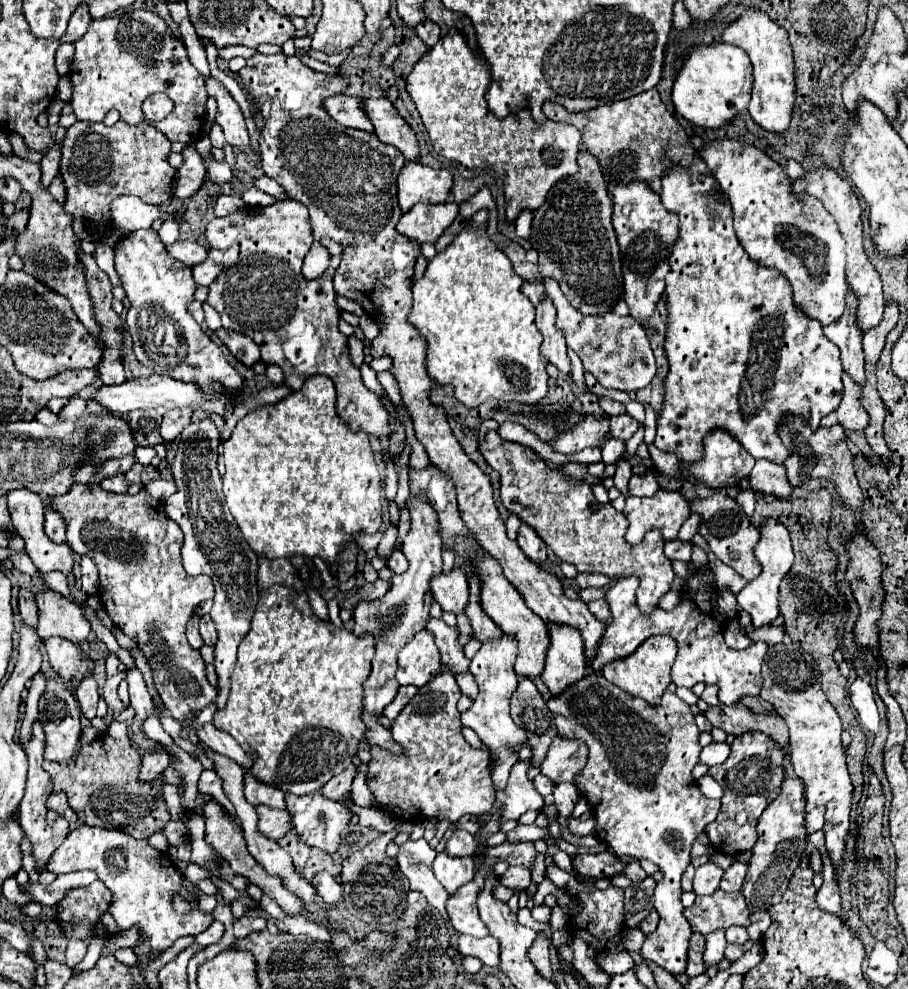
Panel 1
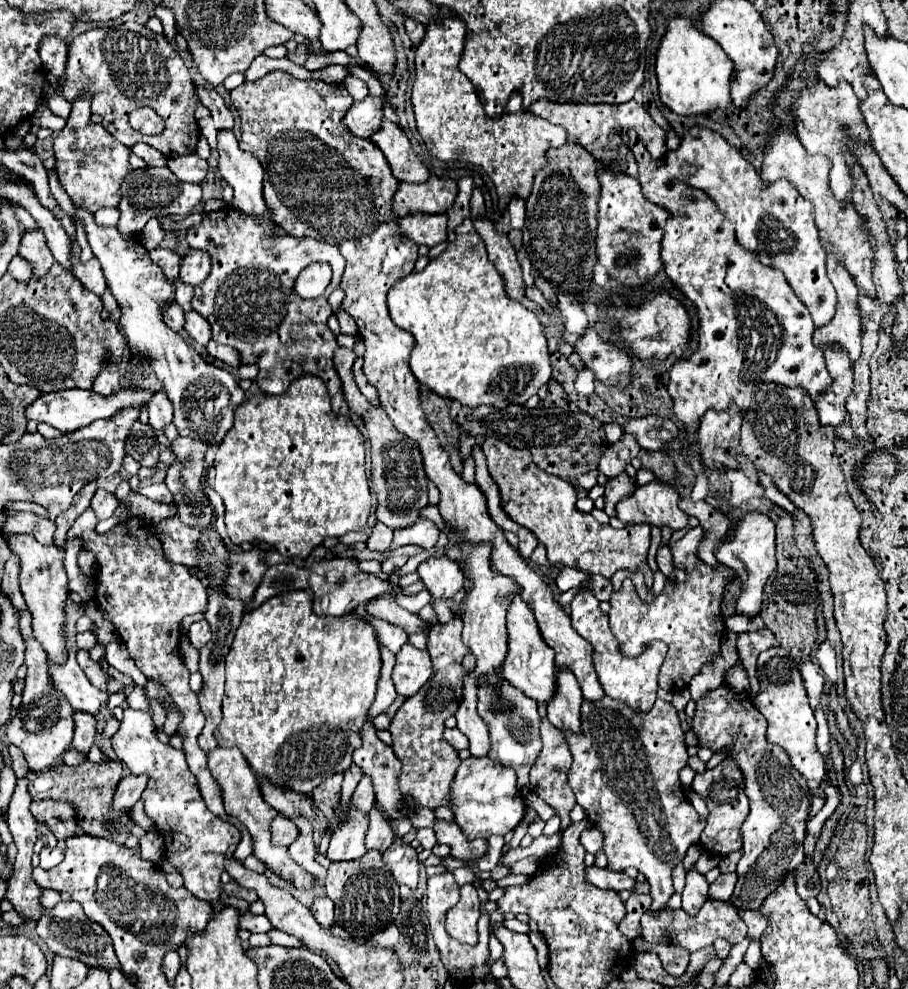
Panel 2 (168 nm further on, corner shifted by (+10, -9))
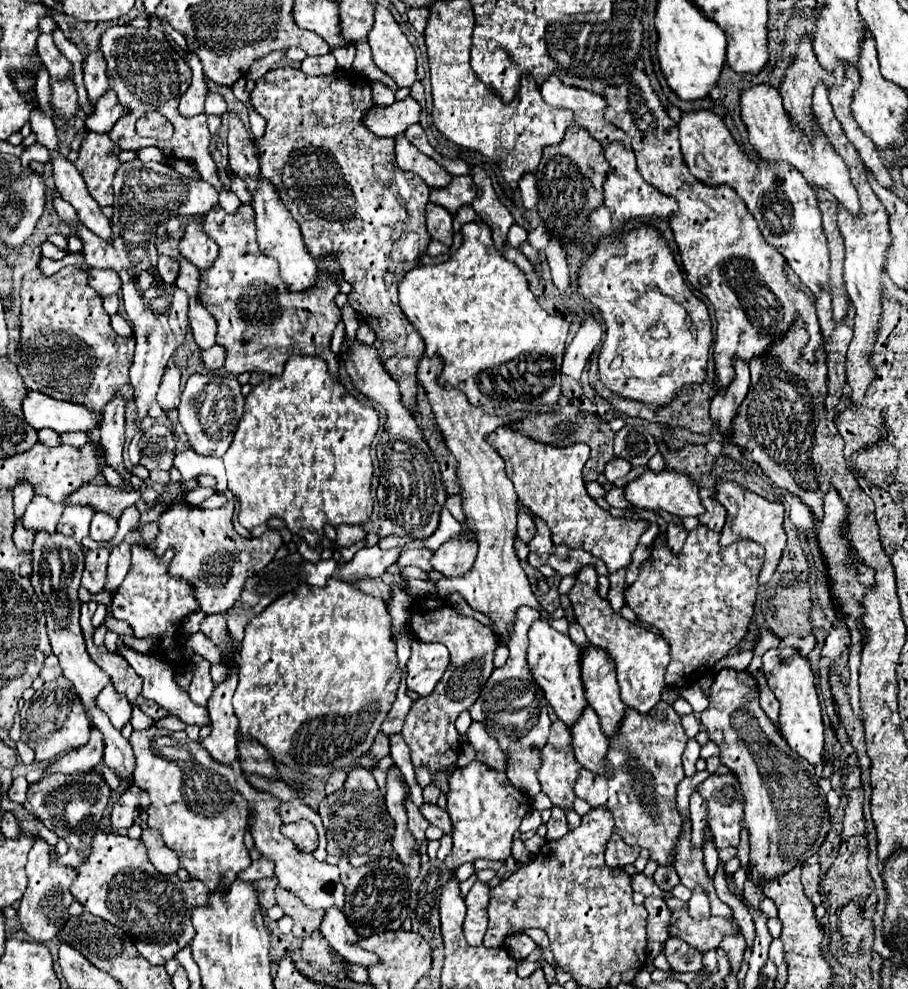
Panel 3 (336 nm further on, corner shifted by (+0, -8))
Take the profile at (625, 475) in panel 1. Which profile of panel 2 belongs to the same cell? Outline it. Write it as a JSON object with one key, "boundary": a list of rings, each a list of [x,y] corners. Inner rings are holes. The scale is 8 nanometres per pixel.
{"boundary":[[[624,432],[622,438],[614,446],[606,448],[598,470],[602,474],[606,474],[606,478],[614,478],[626,470],[626,466],[634,456],[638,456],[638,452],[640,452],[640,444],[638,444],[636,436]]]}

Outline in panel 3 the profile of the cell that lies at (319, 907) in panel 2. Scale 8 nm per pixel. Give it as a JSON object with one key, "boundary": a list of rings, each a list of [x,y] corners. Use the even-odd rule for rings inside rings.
{"boundary":[[[330,907],[328,909],[328,913],[322,919],[320,933],[330,943],[330,947],[336,949],[344,959],[348,959],[352,963],[358,963],[362,967],[368,967],[368,965],[376,963],[376,955],[374,953],[364,951],[364,949],[348,943],[348,941],[356,941],[358,935],[356,935],[356,931],[352,929],[352,925],[346,921],[344,913],[338,907]]]}

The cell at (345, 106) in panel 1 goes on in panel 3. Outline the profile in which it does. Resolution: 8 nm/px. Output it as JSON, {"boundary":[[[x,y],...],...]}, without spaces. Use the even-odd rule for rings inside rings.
{"boundary":[[[406,97],[388,107],[372,105],[372,109],[364,115],[364,125],[378,137],[396,137],[404,133],[408,125],[418,123],[418,117],[420,105],[412,97]]]}

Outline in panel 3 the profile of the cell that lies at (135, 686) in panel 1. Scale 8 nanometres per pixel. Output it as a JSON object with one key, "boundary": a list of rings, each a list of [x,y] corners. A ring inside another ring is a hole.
{"boundary":[[[156,725],[142,729],[142,731],[132,731],[130,735],[130,745],[134,749],[136,757],[136,767],[134,767],[134,783],[148,791],[150,795],[150,807],[148,807],[148,827],[160,831],[164,843],[176,851],[180,857],[180,867],[190,873],[192,879],[204,881],[204,885],[210,889],[210,893],[218,891],[220,883],[224,889],[234,883],[236,873],[244,871],[252,861],[250,853],[244,845],[244,833],[246,833],[246,801],[236,793],[234,787],[234,777],[232,769],[226,765],[220,765],[218,761],[212,759],[212,755],[206,753],[206,749],[200,743],[192,743],[188,747],[188,753],[172,753],[178,749],[160,749],[160,729]]]}

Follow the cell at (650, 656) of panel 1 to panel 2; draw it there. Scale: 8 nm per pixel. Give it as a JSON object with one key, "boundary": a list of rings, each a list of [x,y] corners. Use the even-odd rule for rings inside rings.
{"boundary":[[[582,588],[574,600],[572,600],[572,628],[594,646],[594,666],[598,672],[598,678],[602,682],[604,692],[614,698],[620,700],[624,704],[628,704],[632,710],[638,712],[648,712],[656,700],[656,690],[658,690],[658,670],[666,658],[668,646],[660,640],[650,642],[650,646],[646,646],[646,650],[636,656],[636,658],[626,658],[620,650],[618,650],[618,640],[612,636],[612,630],[608,626],[608,616],[600,610],[598,606],[600,602],[594,598],[592,590]]]}

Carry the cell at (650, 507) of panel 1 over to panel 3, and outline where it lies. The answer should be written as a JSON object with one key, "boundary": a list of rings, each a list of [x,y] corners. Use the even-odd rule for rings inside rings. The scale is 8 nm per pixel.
{"boundary":[[[646,471],[644,475],[640,475],[638,479],[630,481],[626,485],[626,499],[634,505],[634,507],[644,507],[648,511],[668,511],[680,519],[684,517],[700,517],[704,513],[704,507],[700,503],[700,495],[698,495],[698,485],[696,481],[692,481],[690,477],[684,477],[682,473],[676,471]]]}

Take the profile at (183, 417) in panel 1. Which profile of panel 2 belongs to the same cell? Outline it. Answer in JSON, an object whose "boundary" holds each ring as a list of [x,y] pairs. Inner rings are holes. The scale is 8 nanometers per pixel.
{"boundary":[[[164,390],[154,392],[154,398],[150,398],[146,408],[150,412],[150,426],[152,428],[162,430],[164,426],[168,426],[172,422],[172,402],[166,398]]]}

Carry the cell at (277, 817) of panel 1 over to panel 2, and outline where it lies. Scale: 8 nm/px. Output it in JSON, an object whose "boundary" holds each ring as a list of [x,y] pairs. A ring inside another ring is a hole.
{"boundary":[[[278,816],[272,822],[272,842],[274,844],[282,844],[282,846],[290,846],[296,838],[298,838],[300,830],[296,828],[296,824],[292,820],[288,820],[286,816]]]}

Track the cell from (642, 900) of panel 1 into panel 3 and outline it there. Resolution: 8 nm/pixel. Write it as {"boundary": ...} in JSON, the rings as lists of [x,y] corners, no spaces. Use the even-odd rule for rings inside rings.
{"boundary":[[[646,897],[644,907],[648,911],[648,953],[650,957],[656,957],[662,943],[668,939],[668,919],[670,911],[662,897]]]}

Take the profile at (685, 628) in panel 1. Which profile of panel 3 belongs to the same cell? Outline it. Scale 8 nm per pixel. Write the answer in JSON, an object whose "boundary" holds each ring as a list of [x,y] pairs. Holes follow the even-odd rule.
{"boundary":[[[700,525],[688,533],[688,539],[678,555],[670,553],[664,545],[660,549],[652,547],[652,561],[642,563],[638,579],[626,587],[626,605],[636,613],[638,623],[648,623],[656,627],[662,637],[672,647],[672,661],[665,671],[664,682],[672,689],[682,689],[686,685],[698,683],[712,667],[726,655],[730,655],[748,631],[750,617],[754,613],[754,601],[758,591],[758,573],[764,561],[764,549],[754,541],[738,541],[728,549],[718,545],[720,533],[710,531]]]}

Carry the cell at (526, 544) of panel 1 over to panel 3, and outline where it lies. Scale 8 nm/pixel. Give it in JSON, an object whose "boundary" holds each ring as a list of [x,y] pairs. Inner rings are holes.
{"boundary":[[[518,509],[518,537],[524,543],[530,543],[534,539],[534,535],[536,535],[534,519],[524,509]]]}

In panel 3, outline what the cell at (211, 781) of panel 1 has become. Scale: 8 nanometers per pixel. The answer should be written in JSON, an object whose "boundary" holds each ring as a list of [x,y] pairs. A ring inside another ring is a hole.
{"boundary":[[[169,715],[163,719],[161,719],[158,723],[156,722],[156,726],[162,728],[166,728],[169,731],[182,731],[185,730],[186,724],[180,721],[177,717],[173,715]]]}

